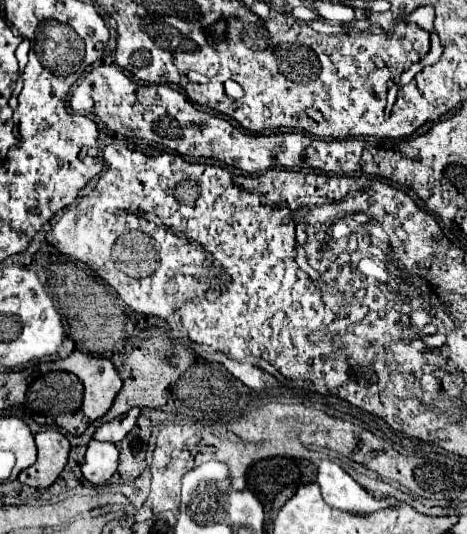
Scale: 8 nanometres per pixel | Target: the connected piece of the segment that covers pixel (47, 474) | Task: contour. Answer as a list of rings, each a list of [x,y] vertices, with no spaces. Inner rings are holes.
[[[45,430],[35,436],[37,442],[37,462],[23,470],[17,480],[33,488],[51,486],[63,472],[69,456],[69,440],[57,430]]]

